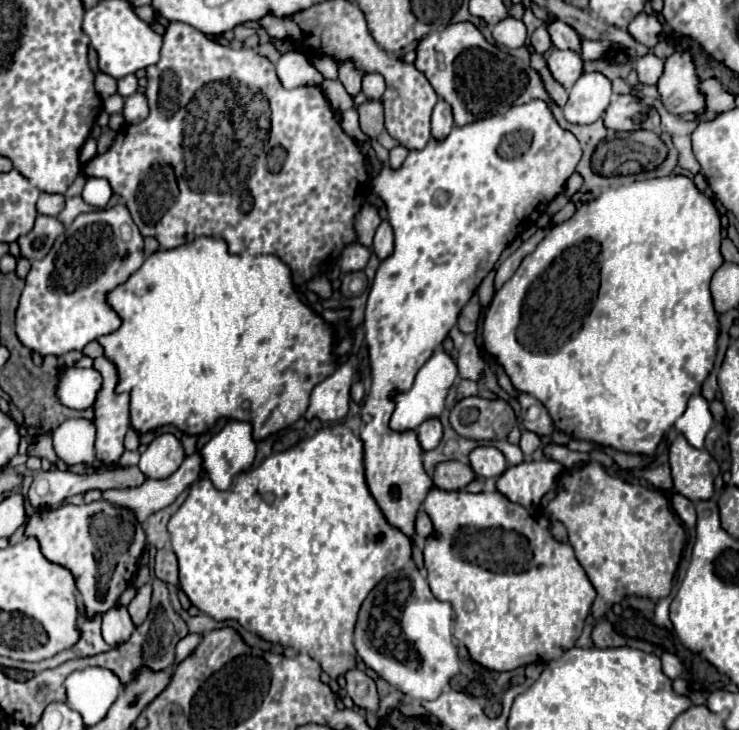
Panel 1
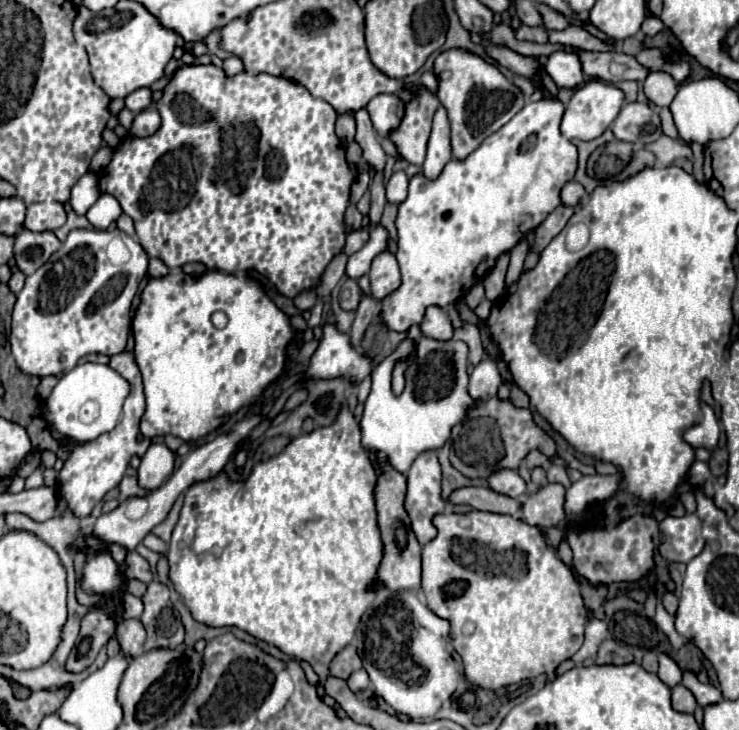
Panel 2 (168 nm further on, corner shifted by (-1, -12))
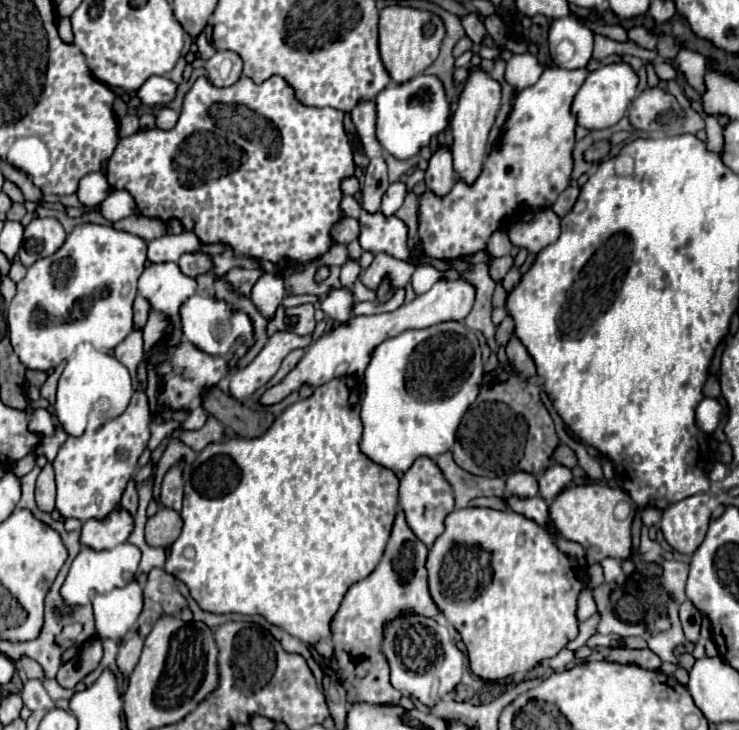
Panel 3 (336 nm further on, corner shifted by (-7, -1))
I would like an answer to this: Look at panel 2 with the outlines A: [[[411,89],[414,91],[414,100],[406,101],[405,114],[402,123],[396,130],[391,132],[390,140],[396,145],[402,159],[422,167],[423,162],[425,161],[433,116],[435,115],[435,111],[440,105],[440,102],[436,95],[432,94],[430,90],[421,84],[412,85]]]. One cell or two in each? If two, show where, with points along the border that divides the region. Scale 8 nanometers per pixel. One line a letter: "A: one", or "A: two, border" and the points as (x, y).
A: one

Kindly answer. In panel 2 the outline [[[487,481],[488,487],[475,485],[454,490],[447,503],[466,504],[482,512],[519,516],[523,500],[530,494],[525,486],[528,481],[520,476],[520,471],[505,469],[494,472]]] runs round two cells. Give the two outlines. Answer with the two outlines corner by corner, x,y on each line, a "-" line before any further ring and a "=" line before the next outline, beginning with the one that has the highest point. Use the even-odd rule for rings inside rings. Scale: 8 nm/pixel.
505,469
494,474
487,479
488,487
498,494
509,496
510,498
526,500
530,494
527,491
528,481
520,476
520,471
=
475,485
454,490
447,503
455,505
466,504
472,506
474,510
482,512
519,516
522,511
523,501
498,494
491,490
490,487

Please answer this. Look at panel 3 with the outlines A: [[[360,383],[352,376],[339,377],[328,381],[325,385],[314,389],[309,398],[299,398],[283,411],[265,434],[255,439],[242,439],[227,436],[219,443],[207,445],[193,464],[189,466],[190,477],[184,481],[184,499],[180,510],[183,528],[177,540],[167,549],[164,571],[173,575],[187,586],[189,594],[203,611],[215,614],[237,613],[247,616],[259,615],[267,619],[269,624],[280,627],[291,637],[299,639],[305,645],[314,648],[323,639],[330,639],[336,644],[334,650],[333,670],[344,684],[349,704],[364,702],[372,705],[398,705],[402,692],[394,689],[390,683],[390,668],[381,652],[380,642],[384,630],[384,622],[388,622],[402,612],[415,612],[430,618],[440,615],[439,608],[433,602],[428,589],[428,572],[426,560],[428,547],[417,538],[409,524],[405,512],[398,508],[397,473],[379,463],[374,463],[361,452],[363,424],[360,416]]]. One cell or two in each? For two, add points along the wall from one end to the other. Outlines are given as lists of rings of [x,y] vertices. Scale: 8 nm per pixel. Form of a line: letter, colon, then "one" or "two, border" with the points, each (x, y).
A: two, border (399, 509), (395, 513), (388, 539), (377, 564), (344, 594), (330, 623), (332, 637)

